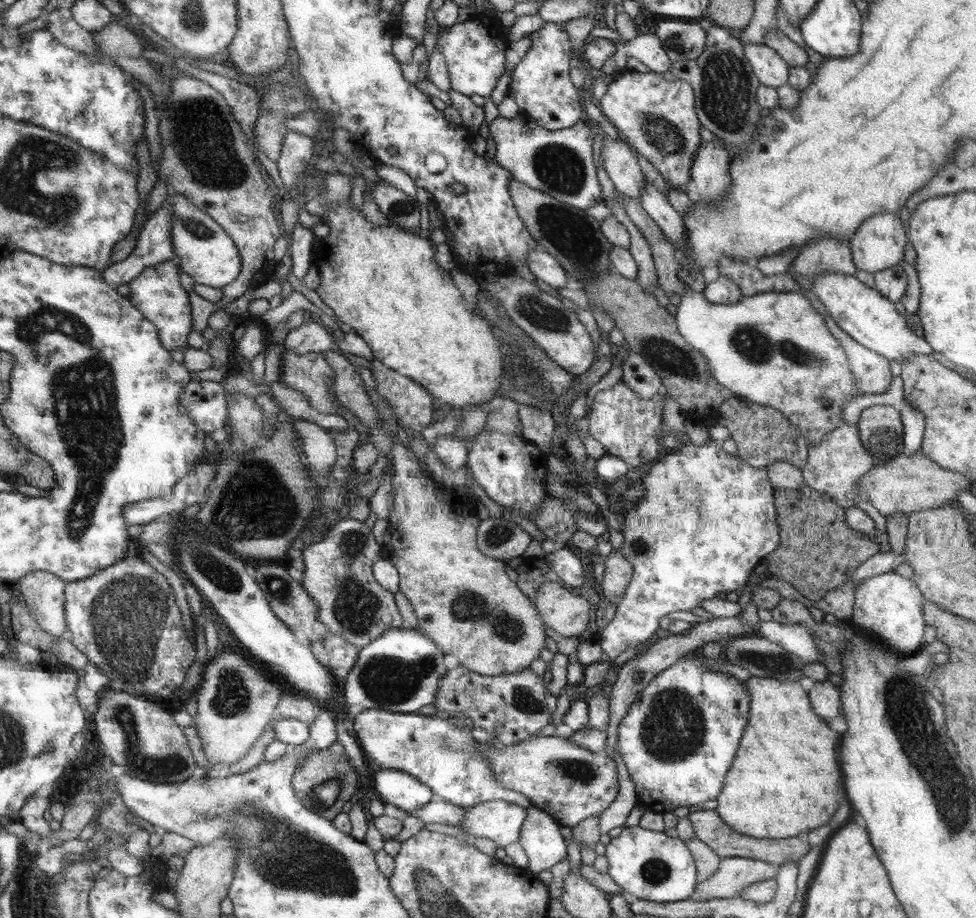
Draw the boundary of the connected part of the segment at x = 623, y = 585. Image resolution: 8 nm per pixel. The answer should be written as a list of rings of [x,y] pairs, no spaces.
[[[614,550],[605,557],[604,568],[606,570],[604,570],[604,580],[600,584],[601,594],[606,601],[618,606],[630,583],[633,567],[622,553]]]

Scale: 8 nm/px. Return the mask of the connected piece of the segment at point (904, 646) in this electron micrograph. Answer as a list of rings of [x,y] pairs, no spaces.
[[[895,571],[866,578],[855,588],[855,602],[851,616],[857,632],[880,639],[902,656],[920,652],[924,647],[924,598],[918,586],[910,578],[904,578]]]

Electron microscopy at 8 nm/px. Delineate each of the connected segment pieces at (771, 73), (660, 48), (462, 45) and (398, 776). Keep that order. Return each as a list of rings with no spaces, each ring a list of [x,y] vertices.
[[[744,43],[744,52],[761,84],[770,88],[780,88],[789,83],[792,69],[773,47],[762,44]]]
[[[640,33],[636,38],[618,42],[618,52],[624,56],[634,57],[648,67],[650,74],[664,75],[673,67],[673,62],[665,50],[664,44],[655,33]]]
[[[467,19],[440,33],[436,46],[446,60],[452,90],[468,97],[477,94],[488,98],[493,94],[500,76],[504,76],[506,42],[500,36],[500,30]]]
[[[380,769],[372,775],[376,794],[386,803],[417,812],[434,799],[433,790],[414,775],[396,769]]]

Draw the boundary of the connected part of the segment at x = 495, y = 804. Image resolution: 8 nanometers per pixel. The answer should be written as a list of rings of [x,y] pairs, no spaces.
[[[505,800],[483,802],[465,810],[459,828],[476,838],[494,840],[498,848],[520,840],[521,826],[529,817],[529,811],[524,806]]]

